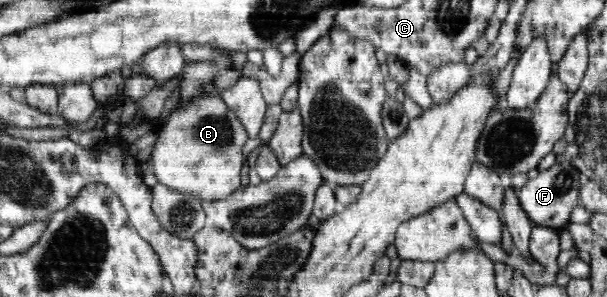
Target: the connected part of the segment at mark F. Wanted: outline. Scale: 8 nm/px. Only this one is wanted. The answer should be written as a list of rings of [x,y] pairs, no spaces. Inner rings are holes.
[[[569,159],[562,164],[554,164],[549,170],[536,171],[517,192],[520,207],[533,224],[560,230],[569,223],[573,209],[579,205],[579,190],[583,181],[580,171],[572,166]]]

